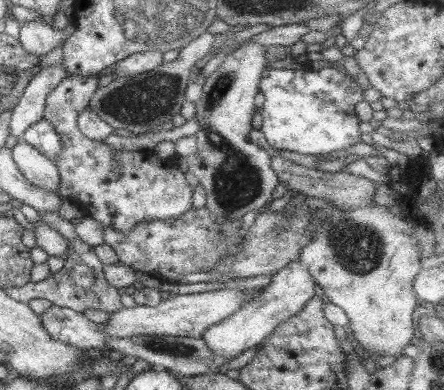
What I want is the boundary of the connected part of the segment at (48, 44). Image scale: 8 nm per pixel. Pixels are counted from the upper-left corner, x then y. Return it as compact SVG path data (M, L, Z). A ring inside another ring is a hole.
M34 19L32 22L19 23L19 37L17 41L21 44L22 50L30 55L41 55L51 52L74 32L72 21L62 30L56 31L51 26L46 26L42 21Z

